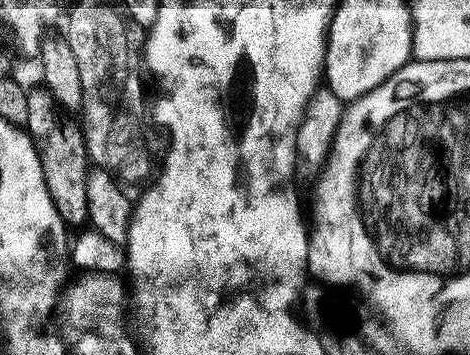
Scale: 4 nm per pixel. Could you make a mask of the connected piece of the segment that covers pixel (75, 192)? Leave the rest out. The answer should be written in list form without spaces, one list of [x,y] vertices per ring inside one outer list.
[[[28,90],[27,100],[29,101],[29,121],[25,130],[35,142],[49,197],[57,213],[63,218],[64,224],[72,228],[75,226],[75,229],[82,228],[88,222],[85,185],[89,170],[87,143],[83,139],[83,128],[76,120],[74,123],[73,120],[66,119],[66,117],[71,117],[64,114],[58,100],[50,90]]]

